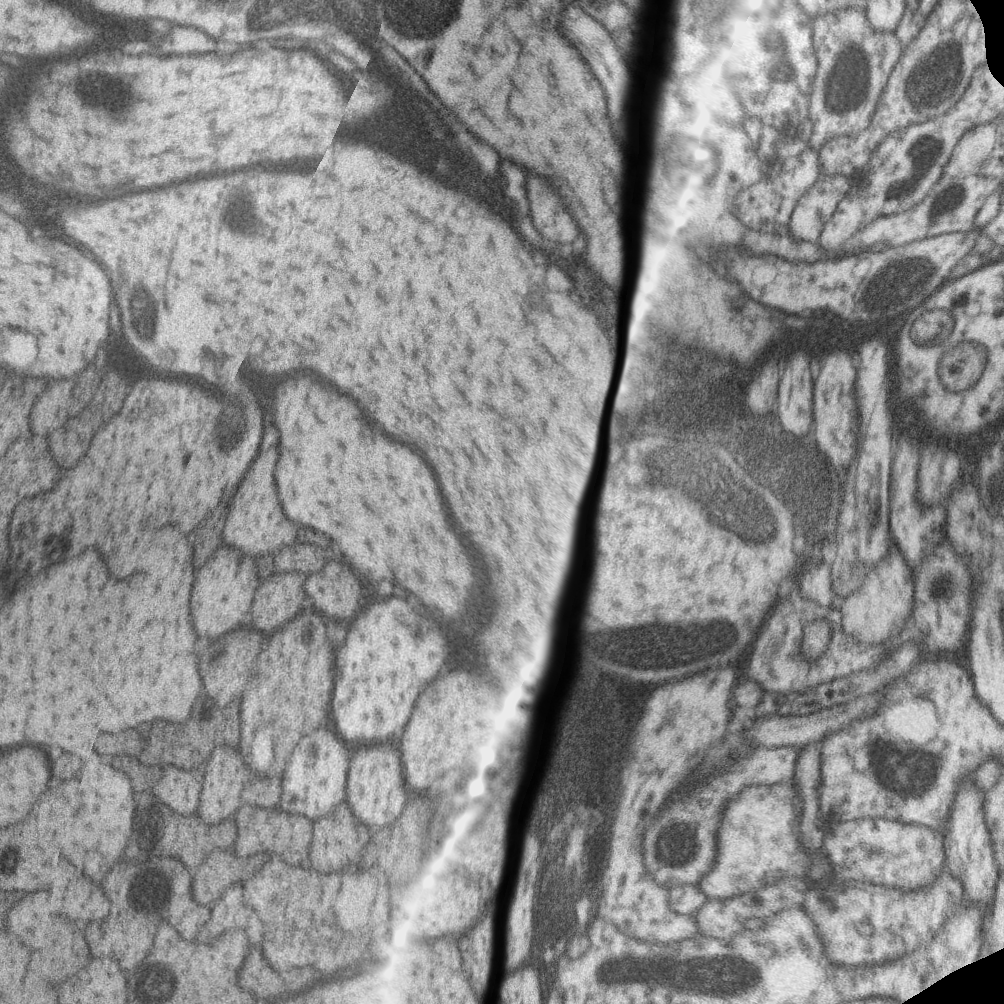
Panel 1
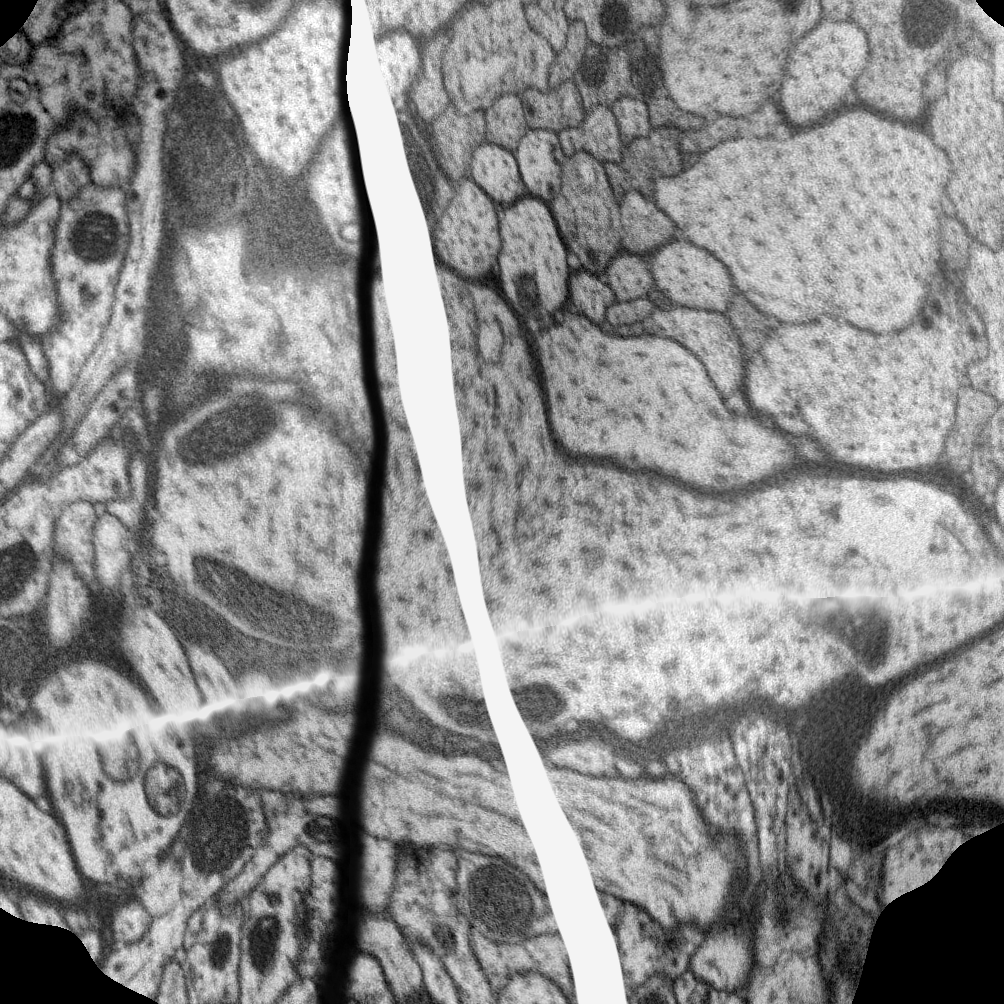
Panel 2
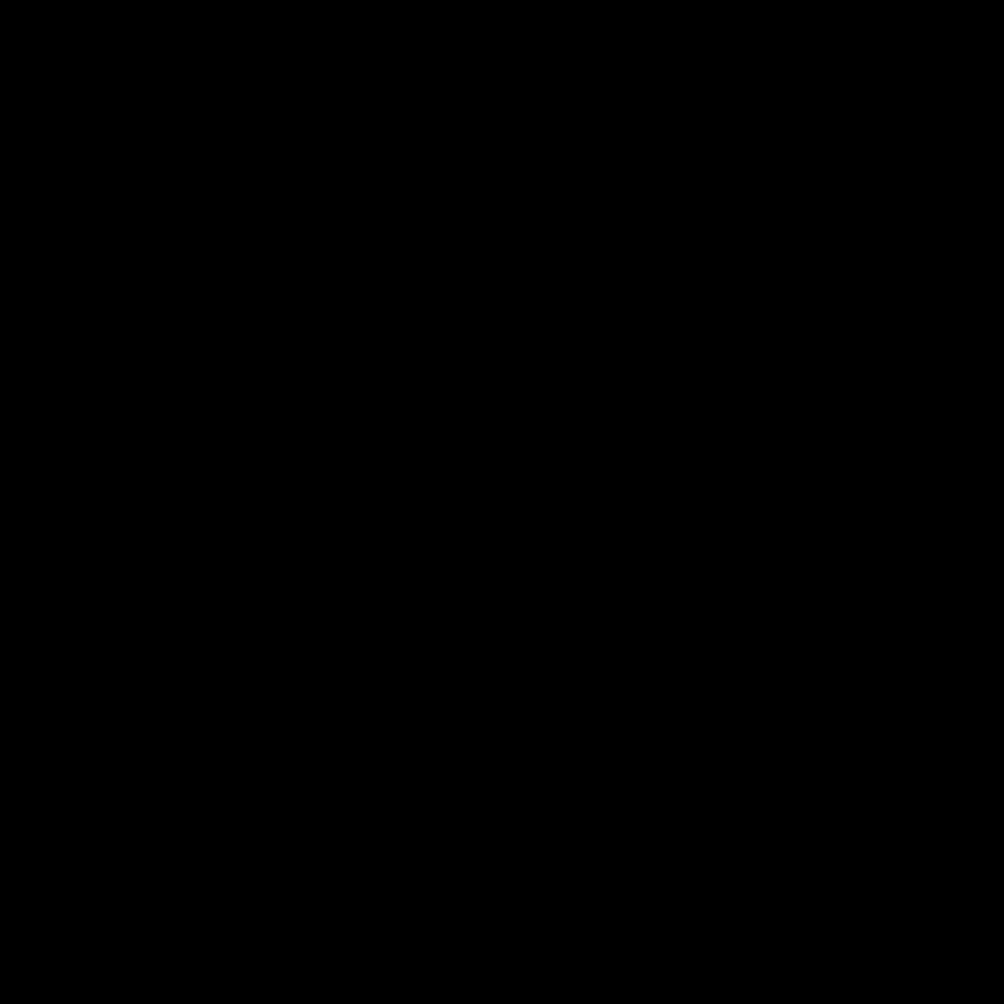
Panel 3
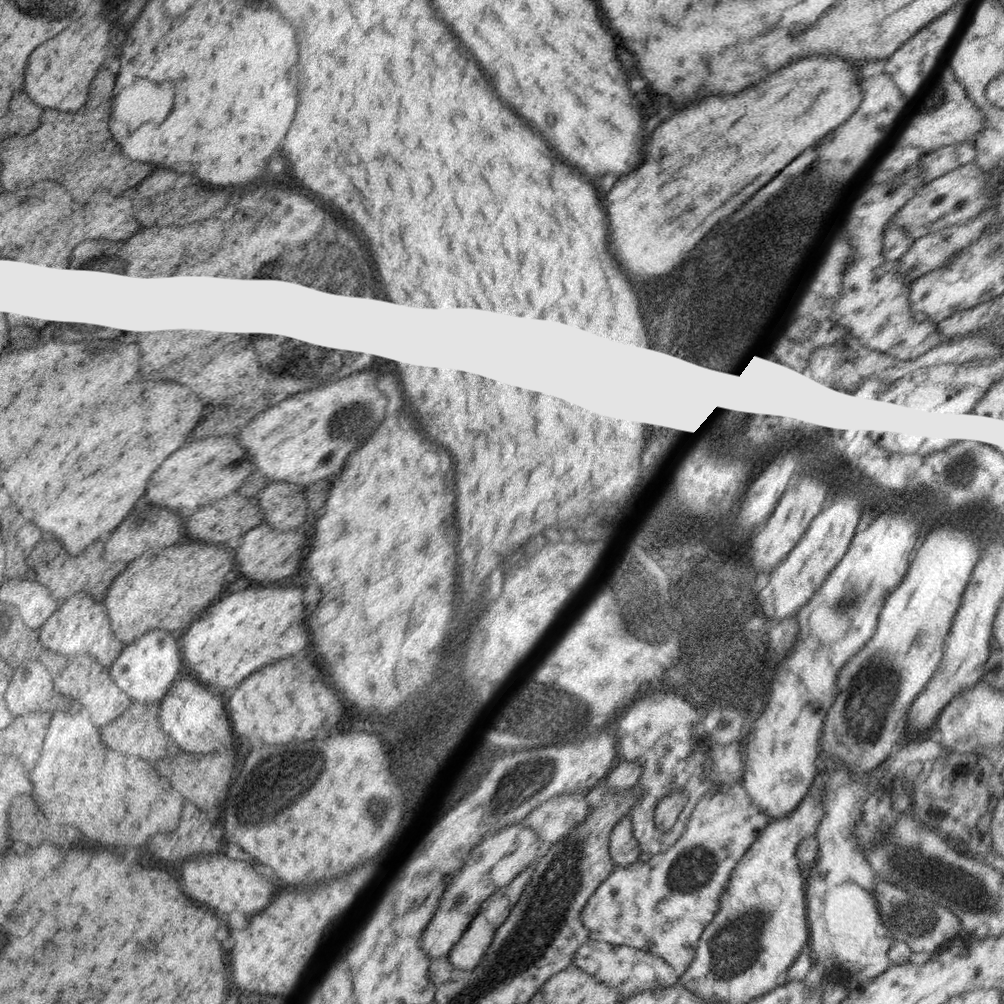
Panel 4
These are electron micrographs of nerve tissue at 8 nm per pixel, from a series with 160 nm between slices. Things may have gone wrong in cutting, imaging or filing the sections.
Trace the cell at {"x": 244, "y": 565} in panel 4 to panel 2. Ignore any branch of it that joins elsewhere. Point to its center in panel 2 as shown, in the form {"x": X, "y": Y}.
{"x": 589, "y": 296}

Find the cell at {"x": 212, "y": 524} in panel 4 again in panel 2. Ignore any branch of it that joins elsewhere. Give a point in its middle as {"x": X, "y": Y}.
{"x": 626, "y": 275}

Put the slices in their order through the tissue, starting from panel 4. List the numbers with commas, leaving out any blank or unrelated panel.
4, 1, 2

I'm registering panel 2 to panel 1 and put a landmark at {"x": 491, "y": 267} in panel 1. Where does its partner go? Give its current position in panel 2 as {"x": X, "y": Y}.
{"x": 612, "y": 696}

